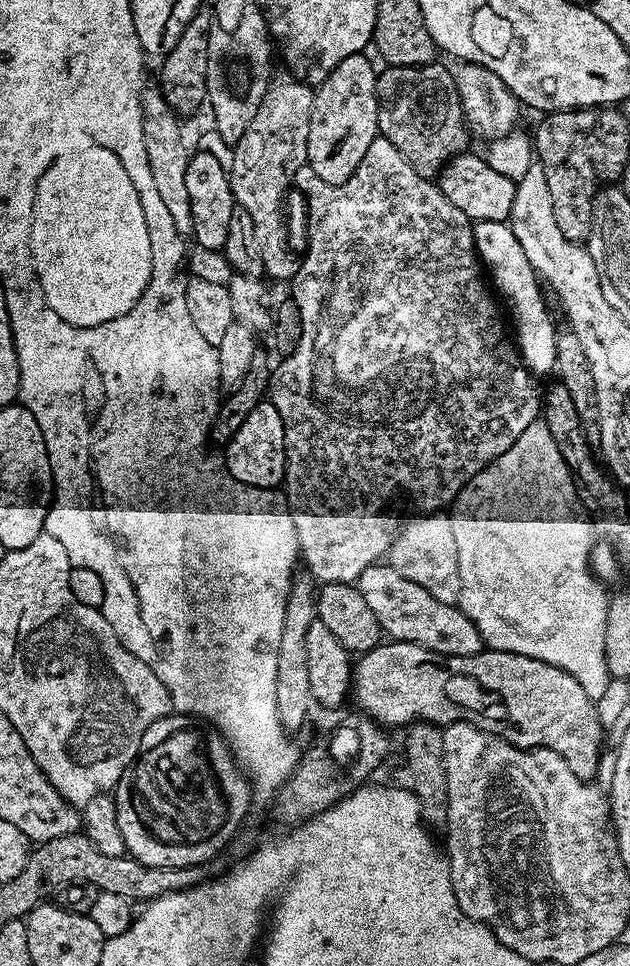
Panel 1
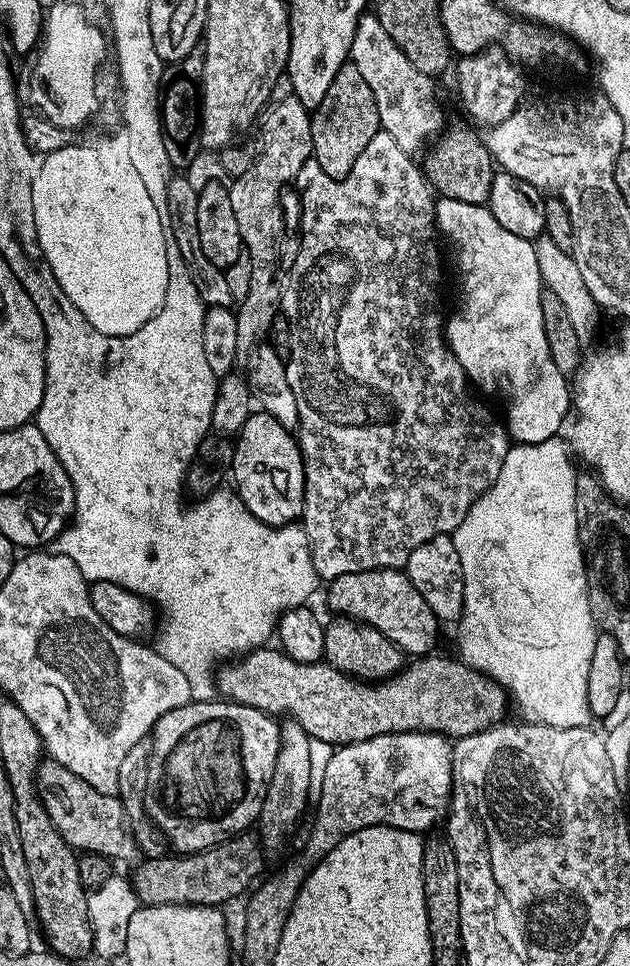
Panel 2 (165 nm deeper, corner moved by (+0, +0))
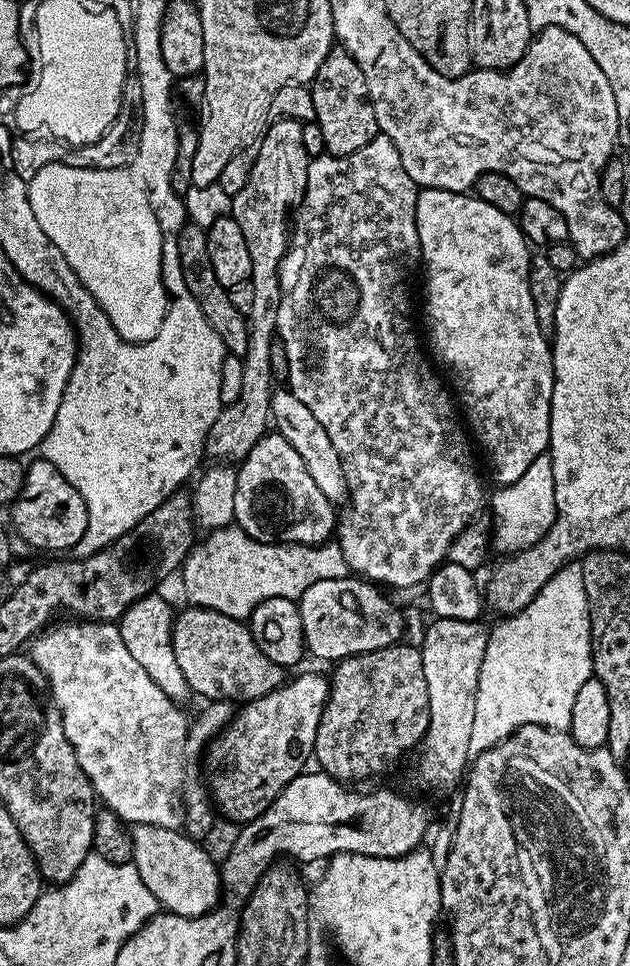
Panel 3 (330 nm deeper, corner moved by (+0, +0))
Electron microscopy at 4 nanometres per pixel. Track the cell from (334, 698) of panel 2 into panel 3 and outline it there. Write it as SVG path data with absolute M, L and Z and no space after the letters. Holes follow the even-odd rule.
M184 608L172 625L172 644L176 664L197 697L208 702L251 702L285 683L285 669L262 653L247 623L209 608Z

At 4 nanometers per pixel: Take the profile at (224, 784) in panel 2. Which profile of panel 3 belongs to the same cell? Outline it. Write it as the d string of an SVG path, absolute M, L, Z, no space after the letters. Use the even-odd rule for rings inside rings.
M304 672L294 677L292 684L290 680L272 693L245 703L241 707L244 709L233 715L232 723L223 729L216 748L217 758L224 760L224 768L218 769L208 780L212 787L210 799L221 817L237 820L240 826L250 823L271 806L295 776L309 767L329 687L327 675Z

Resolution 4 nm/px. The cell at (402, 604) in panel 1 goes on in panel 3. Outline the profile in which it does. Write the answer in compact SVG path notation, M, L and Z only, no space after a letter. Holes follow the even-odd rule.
M352 574L319 580L314 582L314 586L306 586L304 593L298 597L298 603L307 655L316 660L339 662L347 656L357 656L401 643L404 616L392 605L387 594L373 581Z

